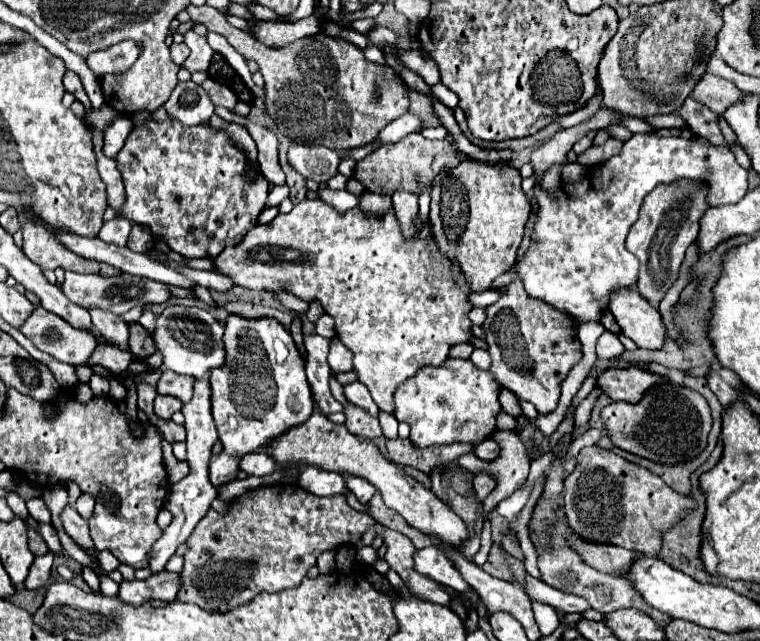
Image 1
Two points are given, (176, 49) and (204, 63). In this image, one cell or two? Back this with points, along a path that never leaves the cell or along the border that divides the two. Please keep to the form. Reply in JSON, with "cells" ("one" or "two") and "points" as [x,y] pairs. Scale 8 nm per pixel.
{"cells":"two","points":[[181,66],[184,64],[184,61],[188,59],[191,51],[188,45],[186,45],[186,43],[183,42]]}

